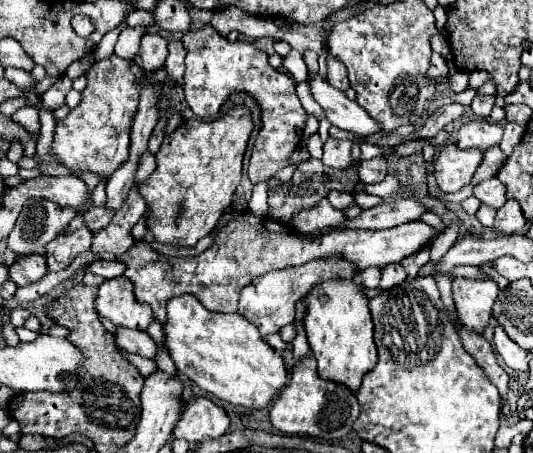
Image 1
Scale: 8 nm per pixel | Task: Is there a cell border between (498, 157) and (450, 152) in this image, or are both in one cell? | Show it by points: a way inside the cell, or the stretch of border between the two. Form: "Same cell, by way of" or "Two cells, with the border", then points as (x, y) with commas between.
Two cells, with the border (454, 193), (471, 182), (477, 168), (483, 161), (484, 153)

